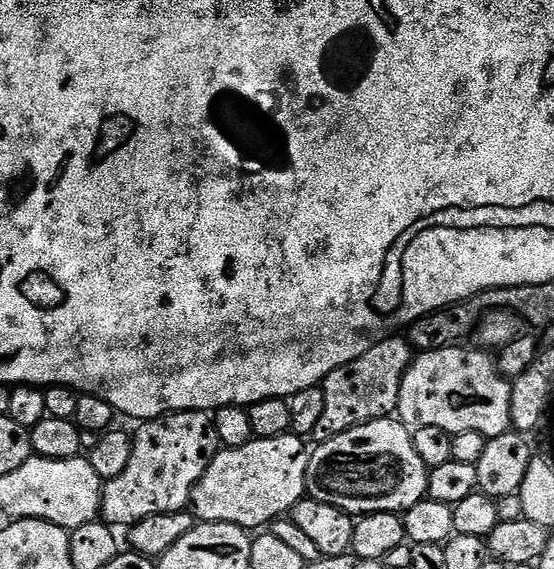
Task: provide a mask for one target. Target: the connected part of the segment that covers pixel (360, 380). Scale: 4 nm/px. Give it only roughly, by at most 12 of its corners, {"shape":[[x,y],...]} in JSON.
{"shape":[[394,334],[319,387],[312,434],[392,417],[415,350]]}

